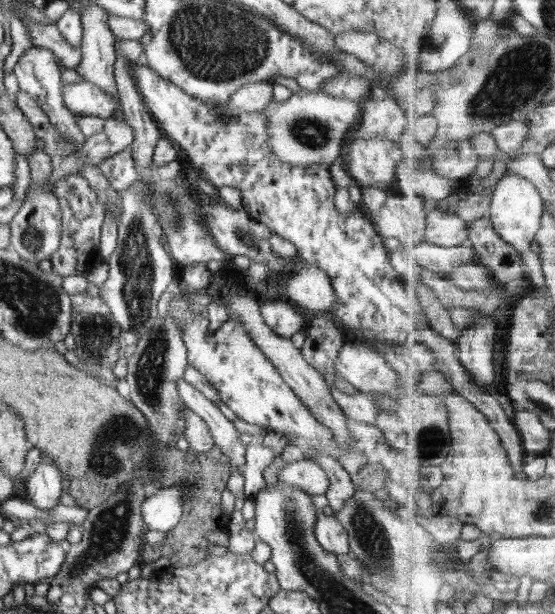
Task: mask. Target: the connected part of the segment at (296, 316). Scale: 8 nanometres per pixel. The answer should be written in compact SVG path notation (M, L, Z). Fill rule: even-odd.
M279 298L260 306L260 315L264 323L284 338L290 339L296 332L307 329L302 314L296 311L294 304Z

